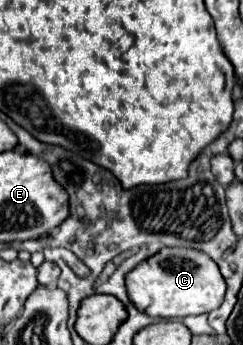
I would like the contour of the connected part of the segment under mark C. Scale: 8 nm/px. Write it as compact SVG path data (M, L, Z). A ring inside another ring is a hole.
M163 248L155 256L135 266L125 276L125 286L135 308L153 318L207 314L215 310L225 296L225 280L217 264L205 252L193 248Z

